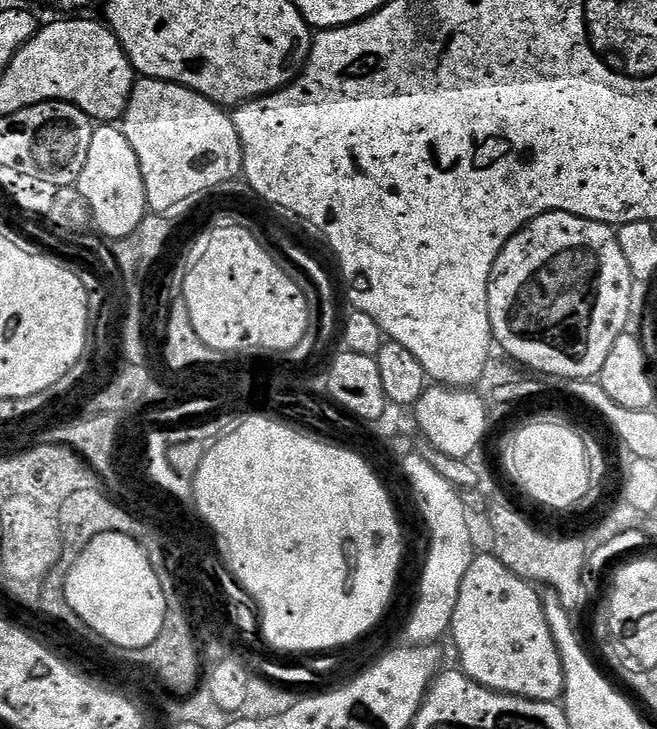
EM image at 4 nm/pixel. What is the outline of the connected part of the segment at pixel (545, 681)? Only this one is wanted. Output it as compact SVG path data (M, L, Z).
M495 554L477 555L461 579L450 639L456 643L456 652L460 655L459 667L476 684L508 696L556 702L564 695L564 667L544 613L541 593L535 591L539 592L529 581L515 576Z

